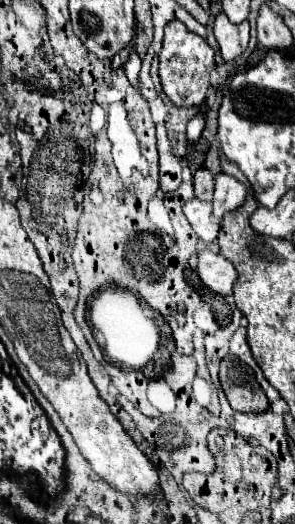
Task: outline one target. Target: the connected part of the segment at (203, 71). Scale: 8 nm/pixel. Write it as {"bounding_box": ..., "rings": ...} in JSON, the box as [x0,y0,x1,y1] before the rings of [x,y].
{"bounding_box":[159,21,215,107],"rings":[[[171,21],[165,27],[165,39],[163,49],[159,53],[159,77],[165,95],[177,105],[177,107],[193,107],[201,105],[211,81],[211,69],[215,65],[215,51],[207,45],[207,41],[195,33],[191,33],[181,21]]]}

